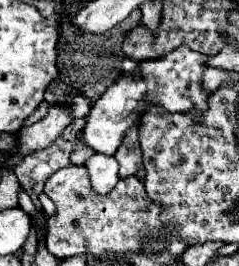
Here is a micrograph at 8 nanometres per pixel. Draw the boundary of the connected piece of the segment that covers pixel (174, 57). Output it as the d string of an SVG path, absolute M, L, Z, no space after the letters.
M181 45L175 51L171 51L165 57L159 57L155 61L143 61L139 65L143 77L141 81L133 81L129 77L123 77L119 81L115 81L93 105L91 113L87 115L87 123L85 127L79 131L81 141L91 147L95 153L103 153L103 155L115 155L117 147L121 145L121 139L125 135L125 131L131 125L139 123L139 113L143 113L147 109L149 103L161 105L167 111L181 111L181 113L189 113L191 109L195 109L195 117L199 119L201 113L207 109L207 97L209 93L205 93L201 89L201 75L203 75L203 67L205 67L205 55Z

